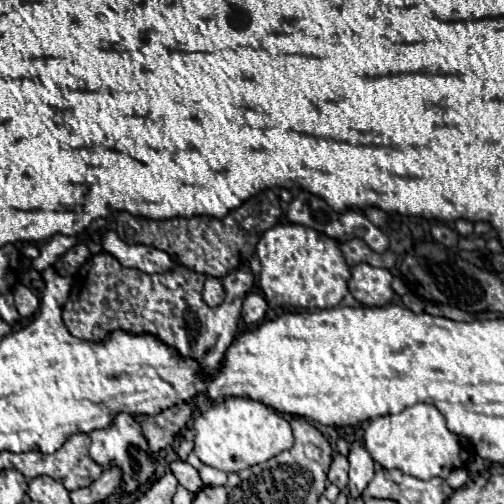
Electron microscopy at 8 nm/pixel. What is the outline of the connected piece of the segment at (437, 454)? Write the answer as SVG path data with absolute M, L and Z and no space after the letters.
M414 404L400 414L370 420L364 432L364 446L382 468L396 468L420 480L430 480L434 476L446 478L450 470L464 468L474 452L474 448L470 448L470 440L450 432L444 416L430 404Z

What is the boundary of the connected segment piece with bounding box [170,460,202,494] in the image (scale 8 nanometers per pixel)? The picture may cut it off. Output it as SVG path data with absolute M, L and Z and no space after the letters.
M174 460L174 462L170 462L170 470L172 470L172 474L176 476L176 480L178 480L182 486L186 486L190 492L196 494L196 492L202 488L202 480L200 480L200 476L198 476L198 470L192 468L188 462L184 462L184 460Z

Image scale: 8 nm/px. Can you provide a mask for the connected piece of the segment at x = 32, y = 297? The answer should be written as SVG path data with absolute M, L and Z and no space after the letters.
M18 284L18 286L14 288L14 302L16 302L16 308L18 308L18 312L20 312L22 318L34 316L34 314L38 312L38 308L40 308L40 300L38 300L36 294L34 294L30 288L26 288L24 284Z

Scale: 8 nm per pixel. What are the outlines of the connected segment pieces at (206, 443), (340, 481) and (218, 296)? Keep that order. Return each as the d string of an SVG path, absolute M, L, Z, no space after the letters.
M230 396L214 402L198 414L194 430L194 454L204 464L224 472L240 472L294 446L290 422L274 408L246 396Z
M336 452L332 458L330 470L328 470L328 480L342 490L348 486L348 460L340 452Z
M208 278L206 284L204 284L202 296L204 296L204 302L206 302L210 308L218 306L218 304L224 300L224 288L222 288L220 278Z

